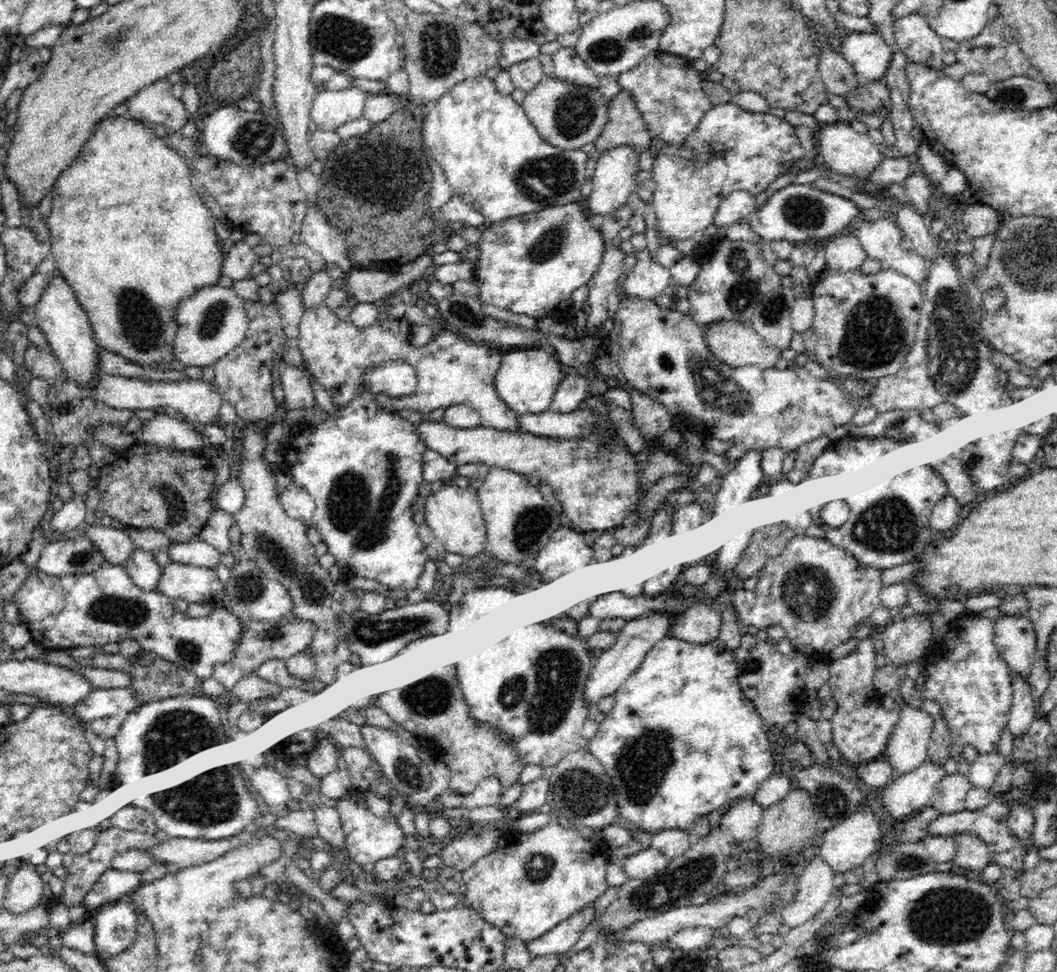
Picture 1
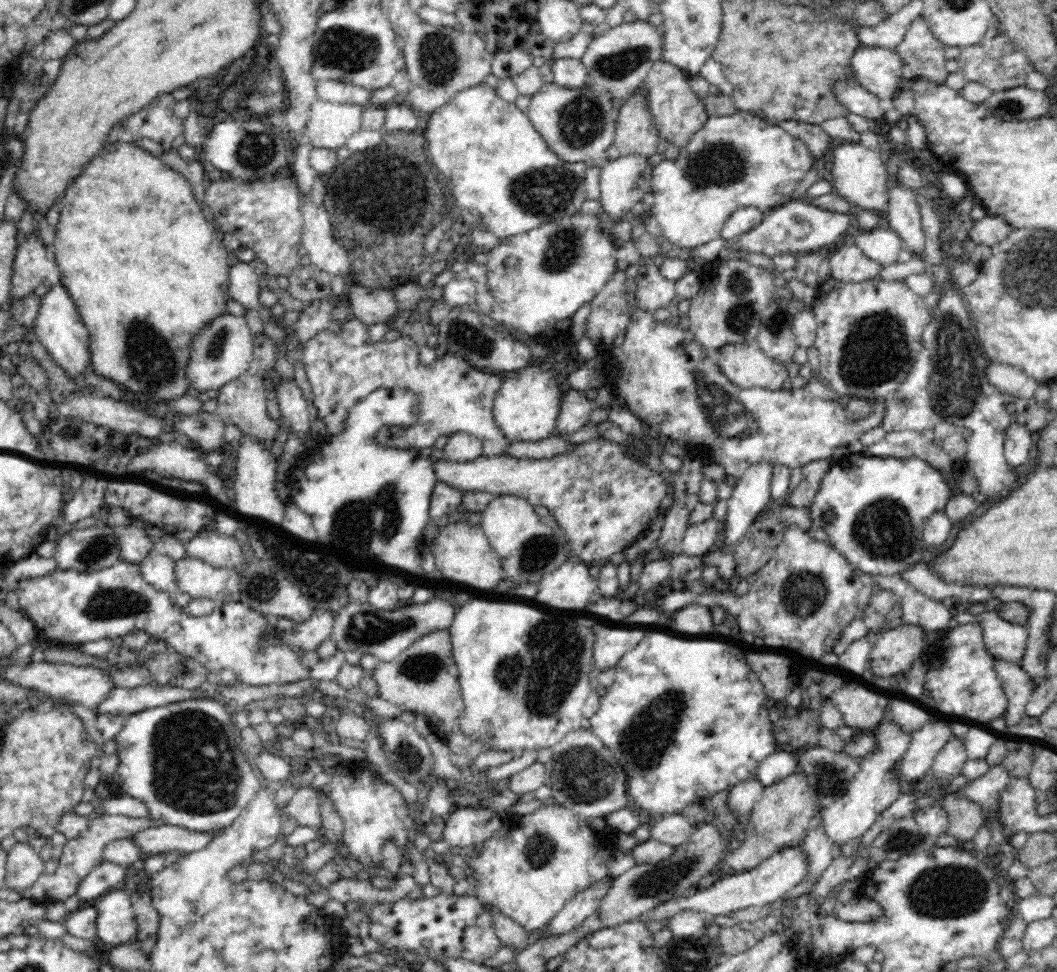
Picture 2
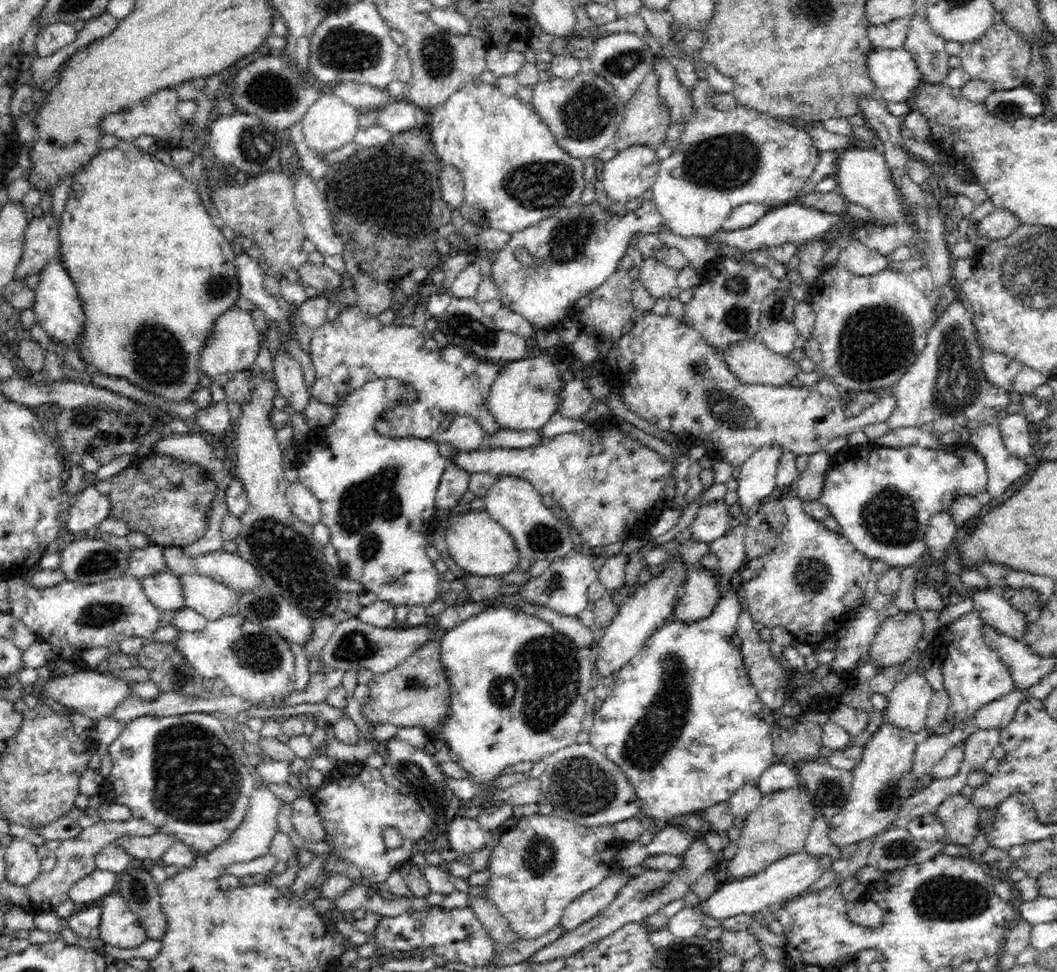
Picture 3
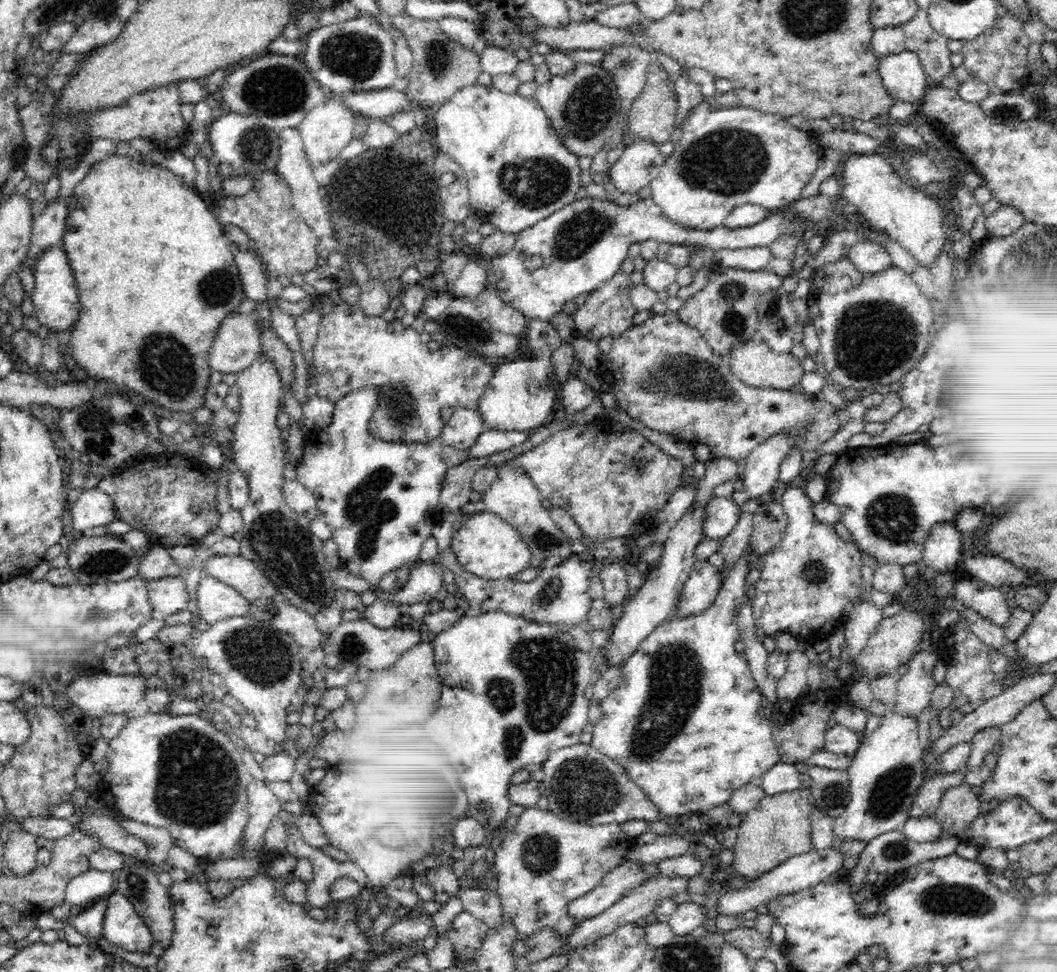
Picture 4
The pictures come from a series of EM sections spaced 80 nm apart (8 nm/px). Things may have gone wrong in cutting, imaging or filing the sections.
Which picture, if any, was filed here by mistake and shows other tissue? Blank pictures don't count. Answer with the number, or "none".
none

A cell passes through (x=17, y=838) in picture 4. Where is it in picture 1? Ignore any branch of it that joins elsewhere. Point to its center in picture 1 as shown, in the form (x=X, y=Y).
(x=24, y=891)

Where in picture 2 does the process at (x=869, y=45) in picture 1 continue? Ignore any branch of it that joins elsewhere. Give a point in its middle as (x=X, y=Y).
(x=881, y=71)

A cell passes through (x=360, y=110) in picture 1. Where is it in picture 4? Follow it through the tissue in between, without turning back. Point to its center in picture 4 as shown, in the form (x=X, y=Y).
(x=325, y=131)

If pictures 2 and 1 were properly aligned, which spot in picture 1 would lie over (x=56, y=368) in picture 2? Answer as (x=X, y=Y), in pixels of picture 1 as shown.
(x=54, y=344)

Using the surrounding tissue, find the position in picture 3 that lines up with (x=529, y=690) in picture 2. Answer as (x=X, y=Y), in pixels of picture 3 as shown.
(x=525, y=704)

